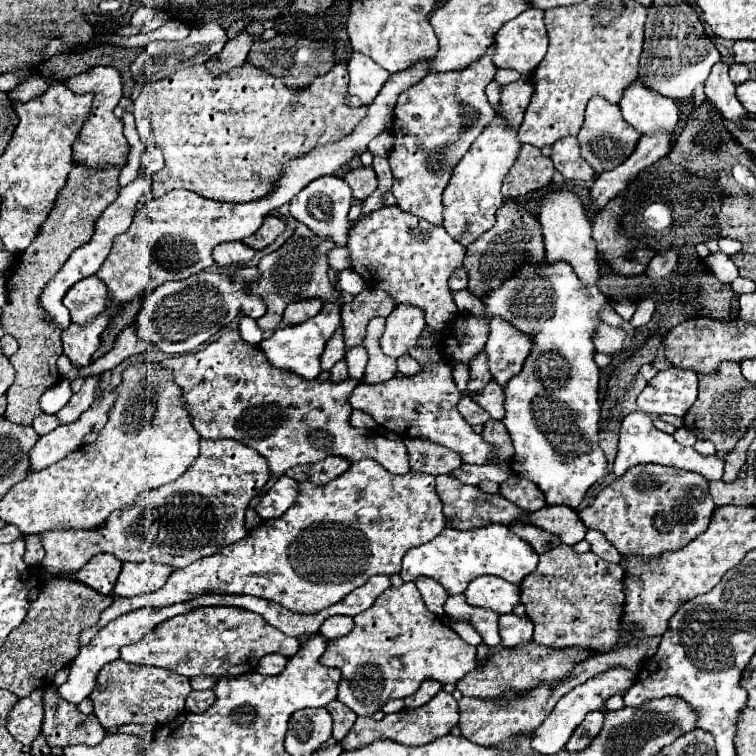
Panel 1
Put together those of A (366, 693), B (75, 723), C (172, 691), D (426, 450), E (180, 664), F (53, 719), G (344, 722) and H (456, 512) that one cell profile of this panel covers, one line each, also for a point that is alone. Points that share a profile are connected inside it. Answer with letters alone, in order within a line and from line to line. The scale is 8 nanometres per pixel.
A
B F
C
D
E
G
H

